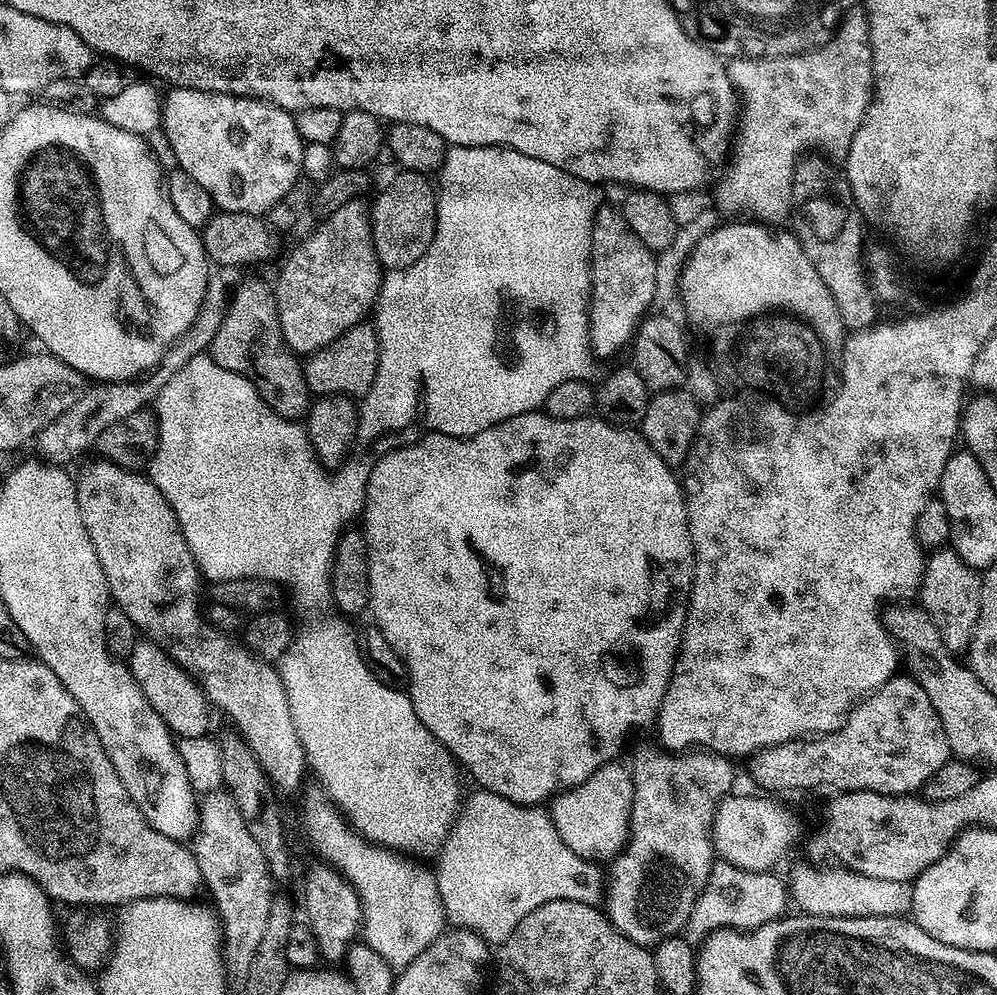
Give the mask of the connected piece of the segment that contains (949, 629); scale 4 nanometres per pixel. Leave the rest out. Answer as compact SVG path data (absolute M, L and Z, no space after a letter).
M945 546L933 551L925 559L918 589L918 604L934 622L934 626L940 631L942 642L953 654L963 653L972 641L972 631L980 613L981 583L977 571L964 564L951 547Z

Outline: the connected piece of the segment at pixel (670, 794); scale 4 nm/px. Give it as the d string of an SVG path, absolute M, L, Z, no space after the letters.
M655 743L644 744L632 756L630 771L632 774L632 822L630 825L630 839L624 846L623 852L611 861L612 877L606 880L606 915L612 921L620 933L626 938L630 938L636 944L645 946L655 946L667 938L677 935L683 929L684 924L690 916L690 910L698 898L698 894L704 889L704 884L708 880L708 875L714 863L714 849L712 847L712 818L716 813L716 807L721 800L733 791L732 783L736 780L736 772L732 769L733 761L726 756L720 756L716 752L707 750L669 750Z

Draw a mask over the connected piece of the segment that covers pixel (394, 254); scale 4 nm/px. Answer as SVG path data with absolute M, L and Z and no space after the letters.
M402 170L398 174L370 208L375 252L381 267L388 270L413 265L429 248L436 234L438 196L433 183L431 186L425 173Z

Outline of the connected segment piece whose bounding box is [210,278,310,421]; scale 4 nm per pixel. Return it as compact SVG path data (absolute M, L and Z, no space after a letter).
M244 278L235 285L221 325L213 336L210 355L222 370L230 370L249 380L264 399L264 404L282 418L299 421L307 417L310 407L308 383L297 353L282 334L276 293L269 281L267 284L264 280Z

